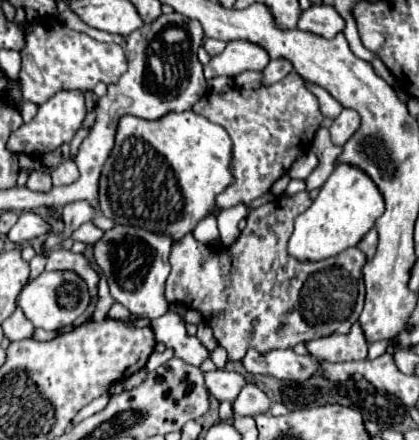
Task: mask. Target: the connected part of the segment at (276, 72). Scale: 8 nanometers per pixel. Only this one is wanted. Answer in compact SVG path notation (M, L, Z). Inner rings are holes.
M273 59L269 61L269 65L263 69L263 85L271 85L281 81L283 77L287 77L293 71L291 61L287 59Z

